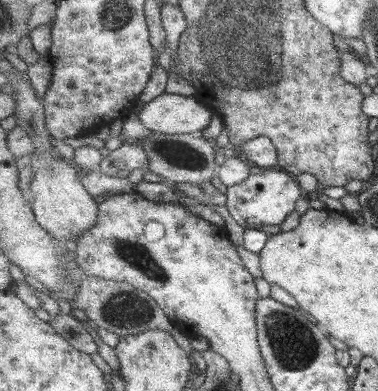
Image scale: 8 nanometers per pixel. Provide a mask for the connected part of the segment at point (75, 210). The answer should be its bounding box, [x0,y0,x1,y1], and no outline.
[30,162,100,243]

